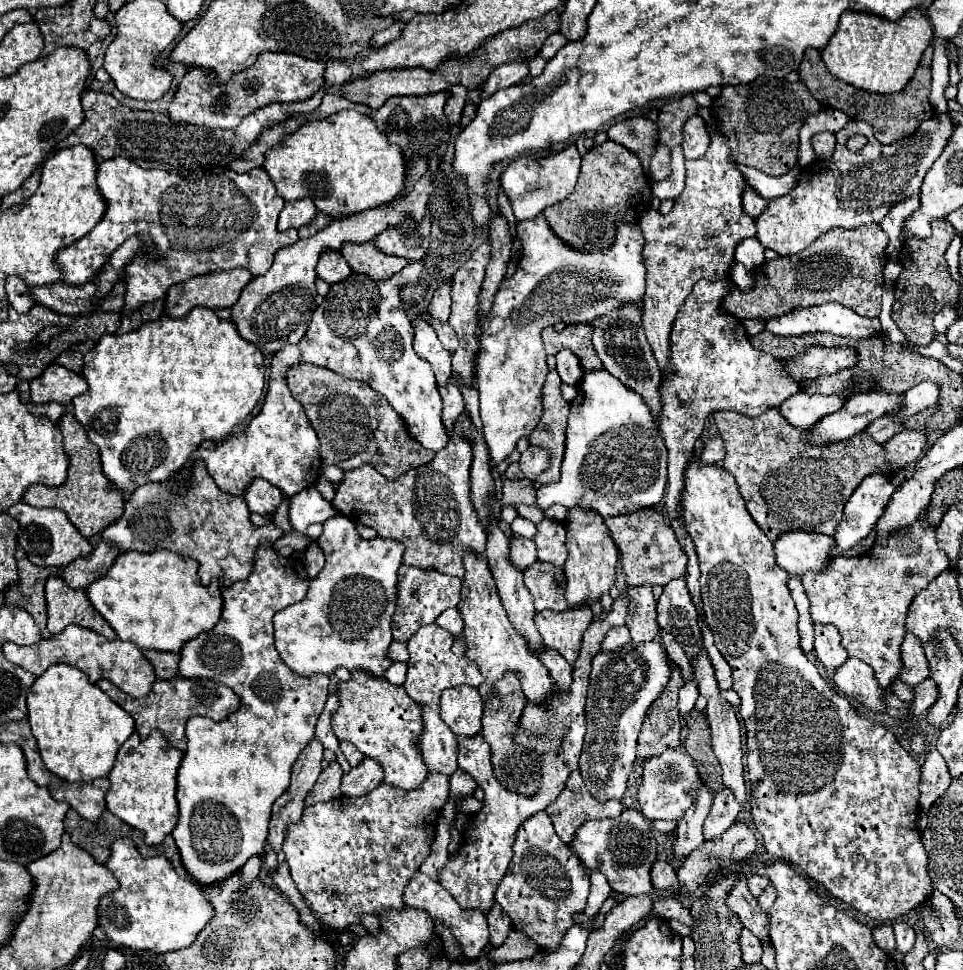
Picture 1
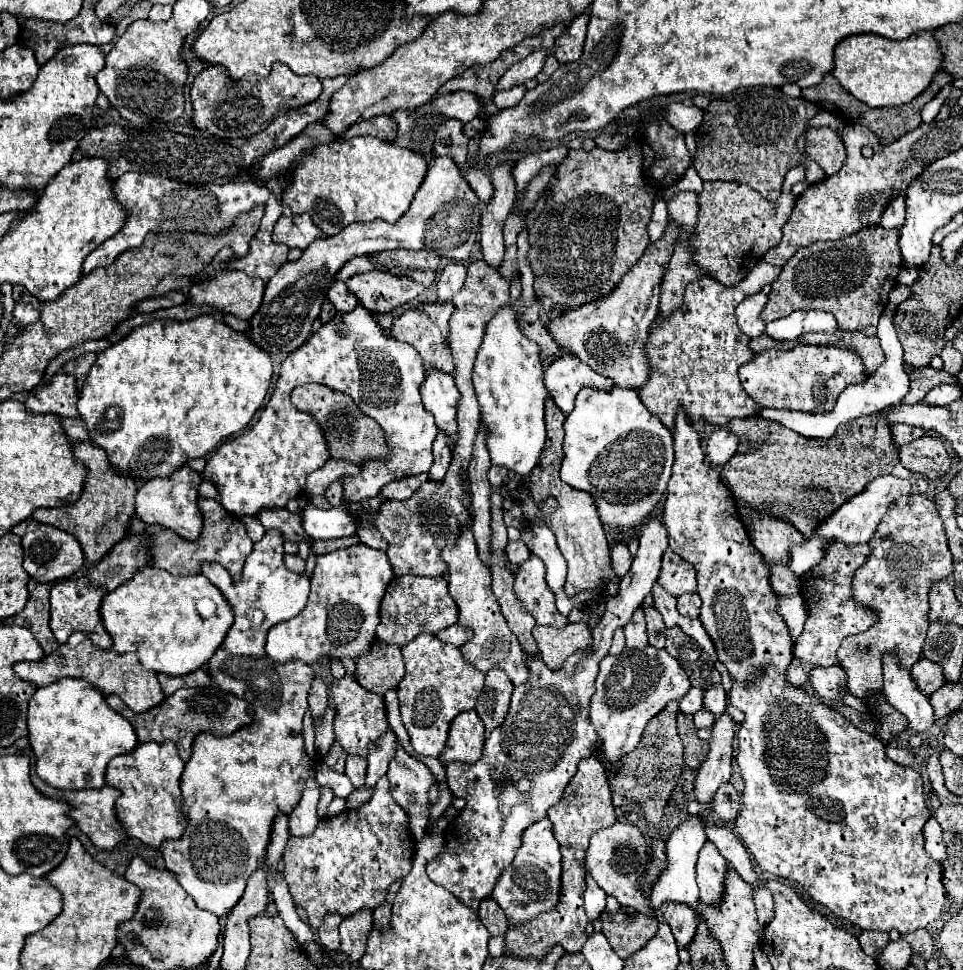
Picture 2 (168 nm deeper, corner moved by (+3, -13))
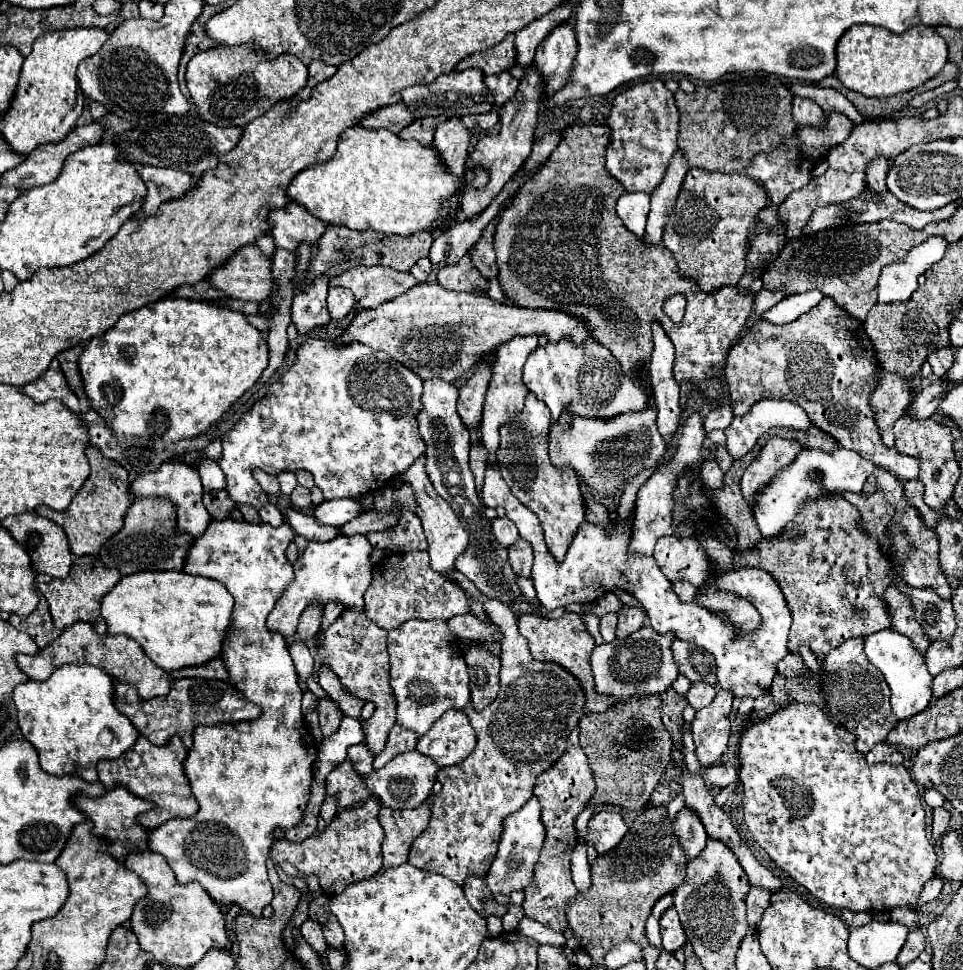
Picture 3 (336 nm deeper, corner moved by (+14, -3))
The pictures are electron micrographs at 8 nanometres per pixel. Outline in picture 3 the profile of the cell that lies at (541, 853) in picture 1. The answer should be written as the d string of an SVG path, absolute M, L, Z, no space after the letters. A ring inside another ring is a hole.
M534 797L532 803L524 805L520 811L508 815L504 819L504 831L500 839L500 847L496 853L496 859L492 861L492 867L486 875L486 885L494 895L510 895L512 891L522 891L534 883L534 867L540 857L542 843L546 839L546 829L540 819L540 805Z

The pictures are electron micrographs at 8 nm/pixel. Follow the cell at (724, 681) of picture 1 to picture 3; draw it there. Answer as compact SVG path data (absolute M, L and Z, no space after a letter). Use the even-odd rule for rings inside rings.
M700 681L700 683L692 683L686 699L688 699L688 703L690 703L696 711L700 711L700 709L704 709L704 707L708 707L708 705L712 703L714 695L716 695L716 687Z

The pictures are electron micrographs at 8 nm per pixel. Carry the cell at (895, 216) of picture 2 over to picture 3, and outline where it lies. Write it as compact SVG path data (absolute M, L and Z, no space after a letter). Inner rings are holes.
M874 159L874 163L870 163L868 167L868 189L874 195L882 195L888 191L886 175L888 175L888 159Z

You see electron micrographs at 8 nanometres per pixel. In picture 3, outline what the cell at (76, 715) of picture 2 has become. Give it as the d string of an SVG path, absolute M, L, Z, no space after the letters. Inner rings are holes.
M62 665L46 681L26 681L14 689L14 703L18 707L18 727L22 735L34 745L40 757L40 767L52 775L74 775L88 783L98 781L96 763L100 759L116 759L132 747L138 739L138 731L122 715L114 703L114 681L112 677L94 665Z

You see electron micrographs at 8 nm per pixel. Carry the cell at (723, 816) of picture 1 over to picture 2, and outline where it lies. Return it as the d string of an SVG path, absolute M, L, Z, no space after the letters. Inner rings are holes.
M731 783L721 785L713 797L713 813L715 819L723 821L723 825L731 825L739 813L739 793Z

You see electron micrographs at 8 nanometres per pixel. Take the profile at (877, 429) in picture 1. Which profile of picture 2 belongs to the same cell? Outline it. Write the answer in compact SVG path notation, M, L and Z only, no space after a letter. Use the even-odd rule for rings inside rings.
M893 425L891 429L893 429L893 441L895 441L897 447L925 435L925 429L919 429L919 427L913 427L913 425Z

